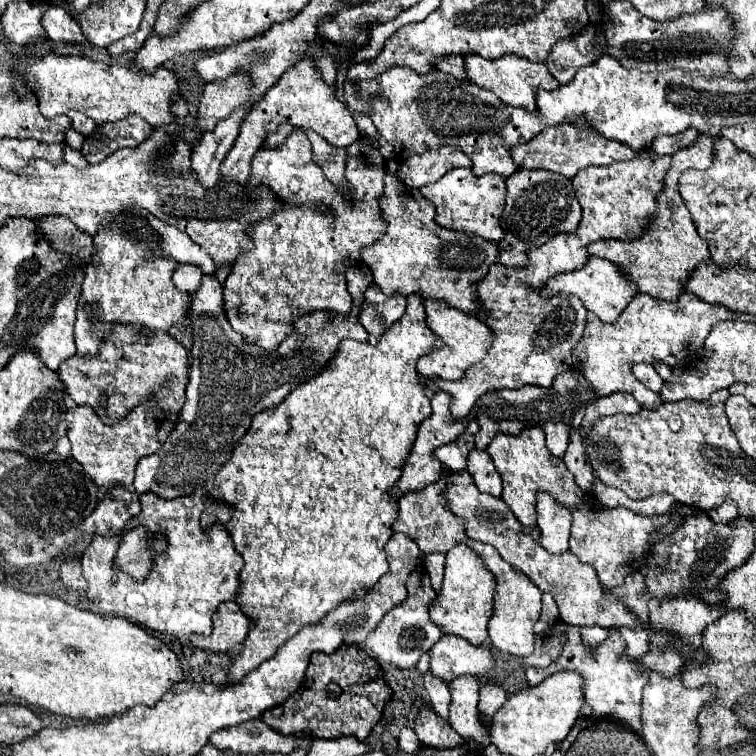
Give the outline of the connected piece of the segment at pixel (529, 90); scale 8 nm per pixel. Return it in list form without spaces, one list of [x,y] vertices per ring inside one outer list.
[[[468,52],[468,54],[464,54],[464,66],[466,66],[468,80],[472,84],[476,84],[480,88],[488,88],[490,92],[496,92],[496,96],[500,96],[500,100],[504,100],[506,104],[522,106],[528,110],[536,108],[536,90],[556,86],[556,80],[552,80],[552,76],[548,76],[548,68],[544,68],[542,62],[534,64],[516,54],[504,54],[502,58],[486,60],[480,54]]]

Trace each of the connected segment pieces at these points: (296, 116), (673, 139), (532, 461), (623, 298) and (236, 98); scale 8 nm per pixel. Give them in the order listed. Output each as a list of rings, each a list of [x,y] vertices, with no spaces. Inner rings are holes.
[[[304,58],[298,60],[296,66],[290,68],[288,72],[284,72],[284,76],[278,80],[278,84],[272,86],[266,92],[266,96],[244,118],[244,124],[240,128],[240,134],[238,134],[232,150],[226,154],[224,162],[220,164],[220,170],[218,170],[220,180],[244,184],[250,176],[250,160],[256,154],[256,150],[264,144],[264,138],[270,132],[276,132],[278,126],[286,124],[286,122],[292,126],[314,130],[332,146],[346,148],[348,144],[352,144],[360,136],[360,132],[358,132],[348,108],[340,100],[334,98],[334,90],[336,90],[336,86],[328,88],[328,84],[324,84],[320,72],[316,72],[316,68],[312,68],[312,64],[304,64]]]
[[[688,130],[684,132],[684,136],[658,136],[654,140],[654,144],[650,144],[650,148],[660,154],[660,156],[666,156],[666,154],[672,154],[674,150],[680,150],[680,148],[686,148],[690,144],[696,142],[696,132]]]
[[[538,426],[524,428],[518,436],[510,434],[496,434],[488,446],[486,452],[492,456],[496,470],[502,476],[504,492],[502,500],[510,506],[510,510],[516,514],[516,518],[524,526],[536,526],[536,492],[548,492],[558,502],[562,502],[566,508],[574,510],[578,508],[580,500],[584,500],[584,494],[574,482],[574,476],[568,472],[564,460],[556,460],[544,444],[544,432]]]
[[[590,256],[588,262],[580,270],[566,272],[566,274],[556,274],[540,290],[540,296],[544,296],[544,298],[556,296],[556,294],[578,296],[588,312],[594,312],[602,322],[612,322],[628,306],[628,300],[632,300],[632,296],[636,296],[638,292],[636,292],[634,284],[628,284],[628,280],[624,280],[624,274],[612,262]]]
[[[236,72],[220,82],[208,82],[202,90],[198,102],[198,116],[196,116],[196,136],[200,140],[202,134],[212,132],[218,120],[230,116],[230,112],[248,102],[250,96],[250,80],[246,72]]]

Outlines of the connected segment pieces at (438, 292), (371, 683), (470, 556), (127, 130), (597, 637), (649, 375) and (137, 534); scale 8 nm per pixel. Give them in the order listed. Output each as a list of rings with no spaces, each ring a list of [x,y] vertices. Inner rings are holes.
[[[394,174],[384,176],[380,212],[388,222],[384,236],[360,250],[362,262],[374,272],[376,286],[384,294],[420,294],[428,300],[444,300],[472,314],[472,284],[476,284],[480,276],[486,276],[488,266],[494,264],[486,260],[486,252],[496,252],[496,244],[480,236],[440,228],[434,222],[434,208],[420,190],[408,188]]]
[[[342,644],[332,654],[312,654],[300,688],[284,704],[264,712],[260,718],[266,724],[272,724],[278,732],[296,736],[300,740],[340,736],[358,736],[358,740],[364,740],[378,724],[390,698],[392,690],[384,682],[380,664],[372,660],[360,646]]]
[[[458,544],[446,554],[446,572],[442,588],[430,604],[430,620],[442,630],[442,634],[454,634],[474,646],[480,646],[488,636],[486,628],[492,616],[492,588],[492,574],[484,568],[484,564],[480,564],[478,556],[466,544]]]
[[[128,116],[124,120],[96,126],[94,132],[84,138],[82,154],[90,164],[96,164],[120,148],[132,148],[144,142],[152,132],[152,126],[140,116]]]
[[[600,626],[582,628],[582,630],[580,630],[580,636],[582,636],[582,640],[584,640],[584,646],[588,646],[590,650],[594,650],[594,648],[598,648],[598,646],[606,640],[608,630],[606,630],[606,628],[600,628]]]
[[[634,364],[632,374],[636,376],[636,380],[640,380],[646,388],[650,388],[654,392],[658,392],[662,388],[662,384],[664,384],[664,380],[656,374],[652,364]]]
[[[136,526],[122,536],[124,540],[118,546],[114,556],[114,566],[120,572],[126,572],[134,580],[144,580],[152,568],[156,556],[164,554],[168,548],[166,536],[148,534],[144,526]]]

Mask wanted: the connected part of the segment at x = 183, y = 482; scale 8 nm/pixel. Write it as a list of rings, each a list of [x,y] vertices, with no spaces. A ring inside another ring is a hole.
[[[364,264],[350,266],[348,272],[346,272],[346,280],[348,280],[348,292],[352,296],[352,306],[354,306],[346,316],[332,314],[332,322],[330,322],[324,312],[312,312],[312,316],[304,316],[304,318],[296,320],[292,324],[294,332],[290,336],[286,336],[274,352],[268,352],[268,350],[262,350],[254,344],[244,342],[242,334],[232,330],[232,326],[226,322],[226,314],[220,308],[222,306],[222,286],[220,286],[220,282],[214,276],[204,276],[202,278],[202,286],[190,296],[190,304],[192,304],[192,342],[194,342],[194,350],[190,350],[190,356],[194,354],[194,360],[192,360],[194,368],[190,366],[190,374],[188,374],[190,382],[186,386],[186,402],[180,410],[180,424],[176,424],[176,432],[172,432],[172,436],[164,442],[164,448],[160,448],[160,452],[144,456],[136,464],[134,488],[136,488],[138,494],[154,492],[160,498],[172,500],[172,498],[180,498],[184,494],[190,494],[194,490],[194,484],[198,484],[198,486],[208,484],[212,480],[212,476],[216,476],[216,472],[230,458],[234,446],[248,432],[248,428],[252,424],[252,418],[258,412],[278,406],[296,386],[300,386],[306,380],[318,376],[328,366],[328,362],[336,356],[338,344],[342,340],[354,338],[358,342],[368,342],[368,332],[360,324],[358,314],[360,314],[364,288],[368,288],[372,284],[372,272],[368,272],[368,268],[364,268]]]

